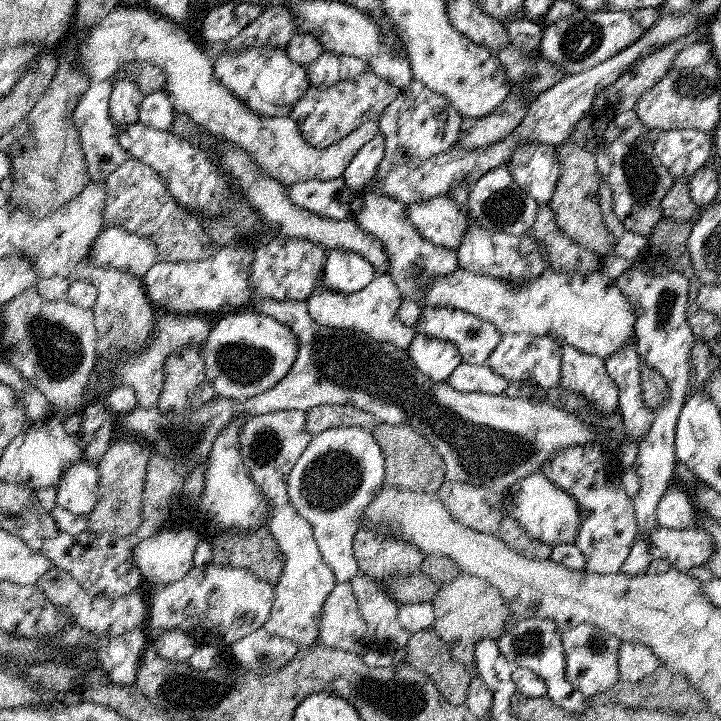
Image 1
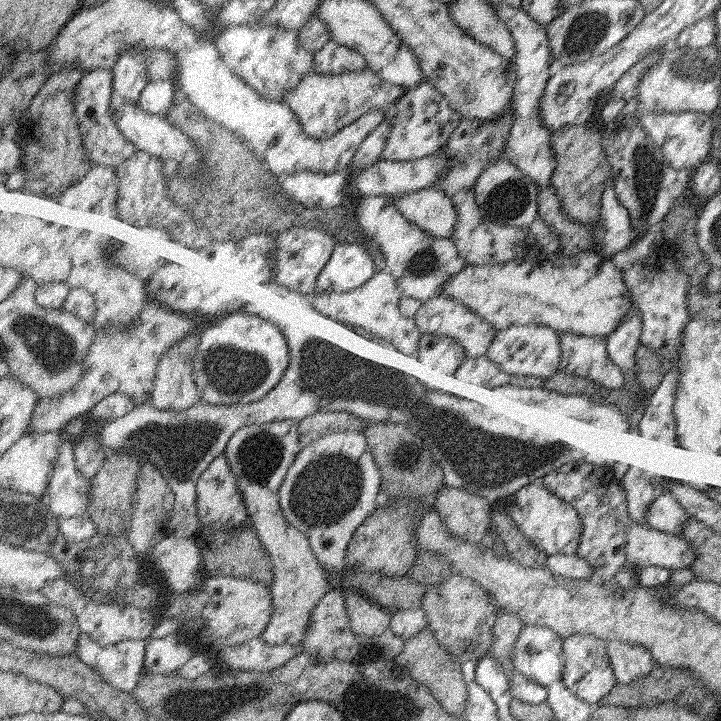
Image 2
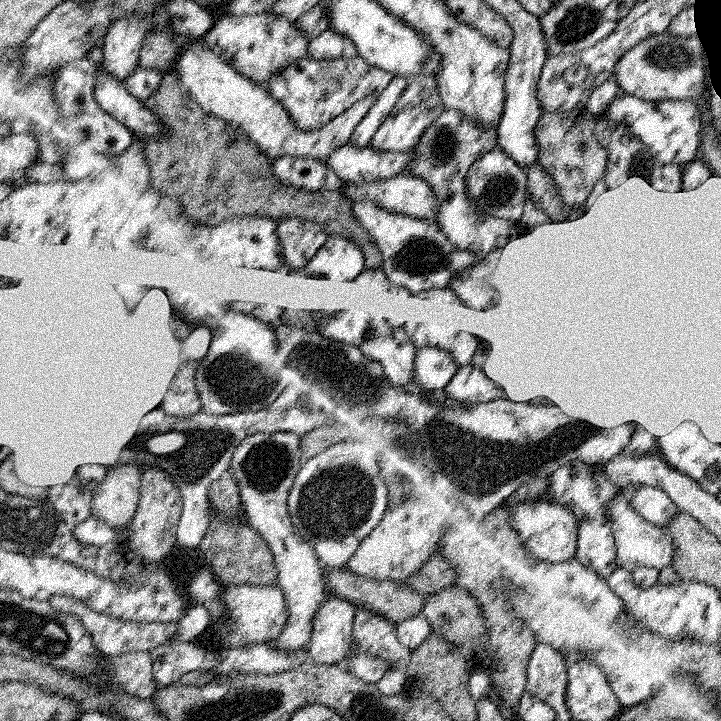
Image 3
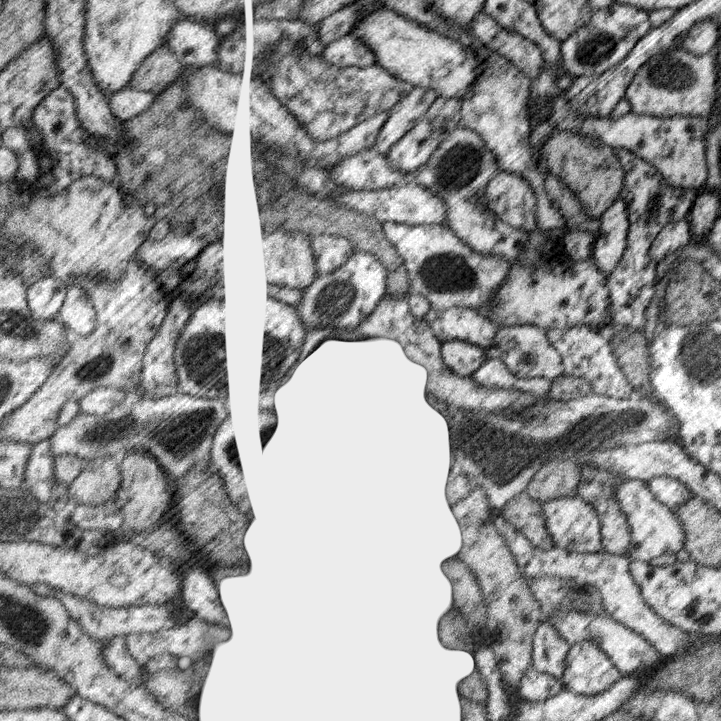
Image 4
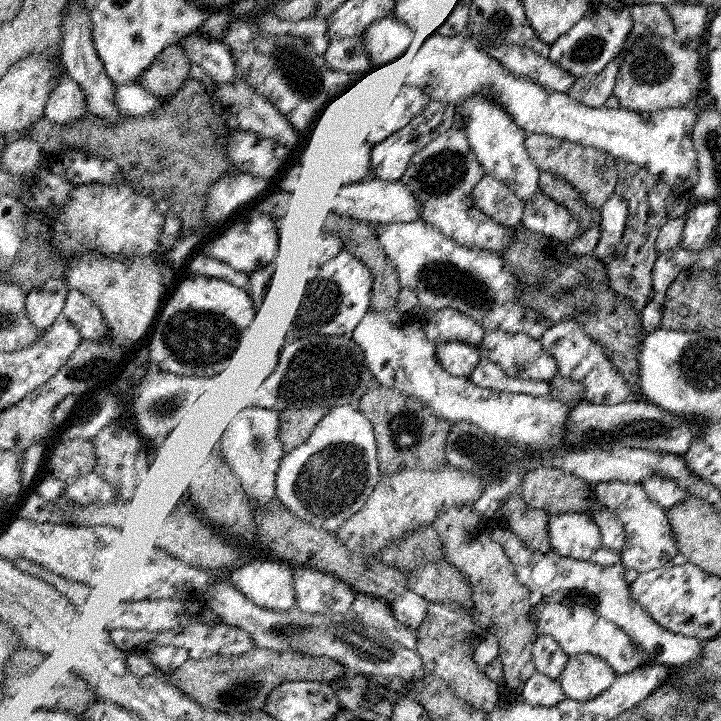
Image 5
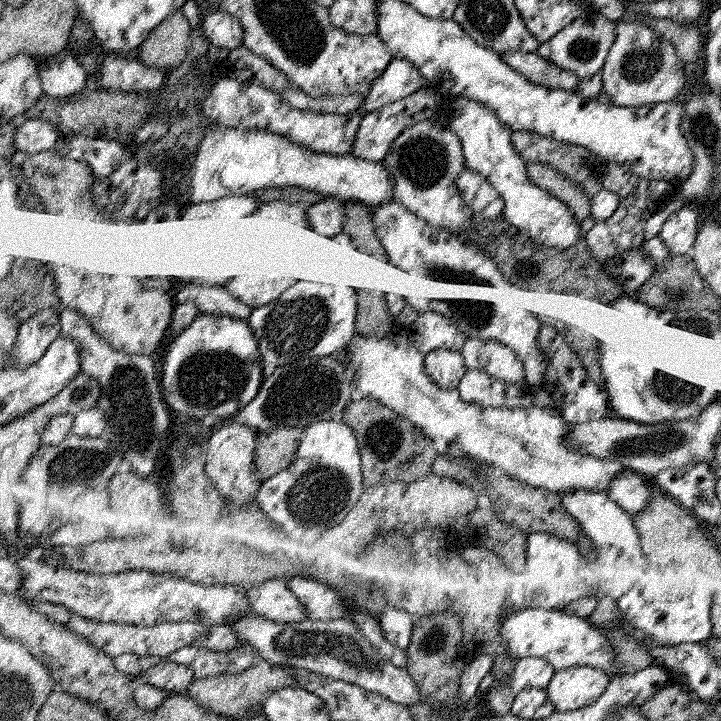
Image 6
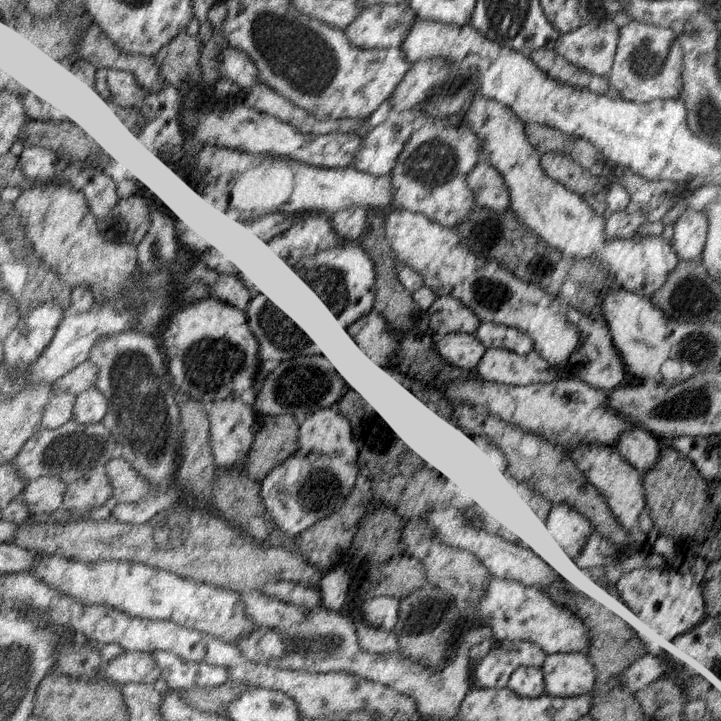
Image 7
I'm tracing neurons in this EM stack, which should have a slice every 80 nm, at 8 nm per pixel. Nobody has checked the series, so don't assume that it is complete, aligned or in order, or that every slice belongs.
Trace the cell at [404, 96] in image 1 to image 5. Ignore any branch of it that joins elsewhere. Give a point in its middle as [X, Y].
[390, 159]

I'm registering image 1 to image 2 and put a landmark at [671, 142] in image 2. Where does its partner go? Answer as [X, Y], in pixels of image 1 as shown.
[666, 156]

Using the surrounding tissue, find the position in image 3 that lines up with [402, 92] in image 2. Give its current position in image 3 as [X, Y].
[395, 79]

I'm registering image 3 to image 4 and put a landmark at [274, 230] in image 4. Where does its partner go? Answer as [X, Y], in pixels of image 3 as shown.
[250, 213]

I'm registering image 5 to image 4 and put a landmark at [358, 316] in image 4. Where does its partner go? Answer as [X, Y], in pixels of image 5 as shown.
[343, 317]

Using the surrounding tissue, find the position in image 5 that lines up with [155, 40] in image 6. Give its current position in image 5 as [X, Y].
[153, 68]

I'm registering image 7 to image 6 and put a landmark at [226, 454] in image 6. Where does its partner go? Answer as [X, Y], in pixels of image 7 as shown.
[232, 441]

